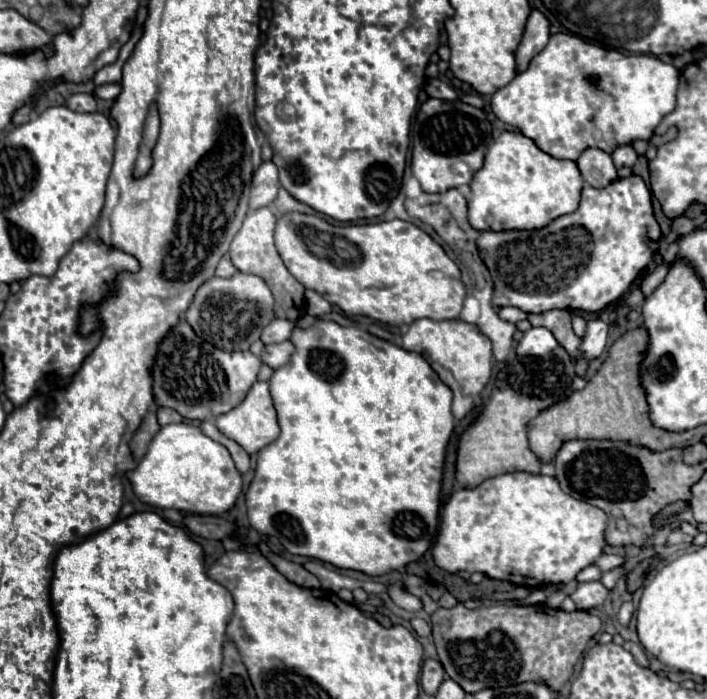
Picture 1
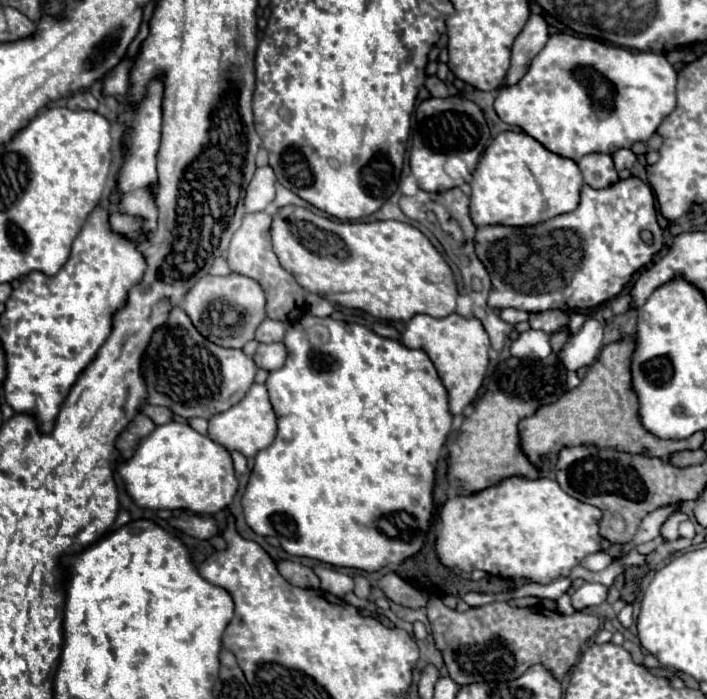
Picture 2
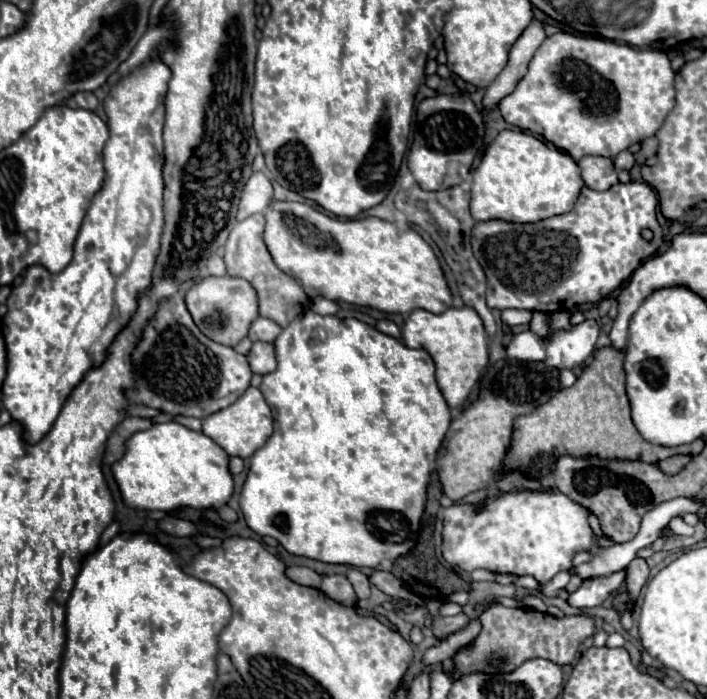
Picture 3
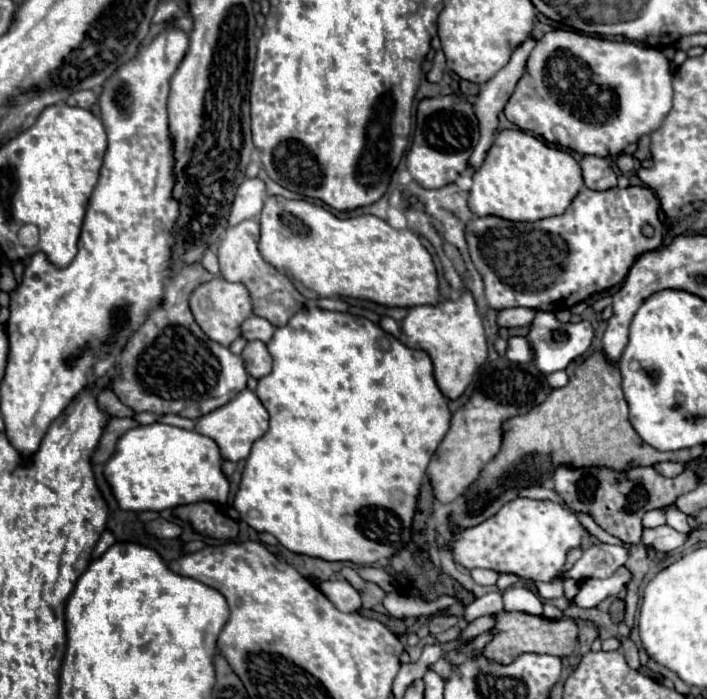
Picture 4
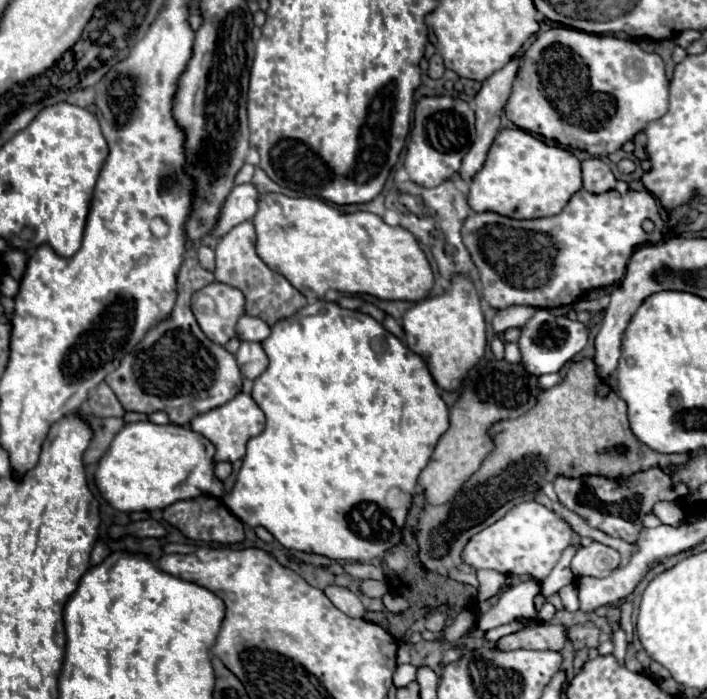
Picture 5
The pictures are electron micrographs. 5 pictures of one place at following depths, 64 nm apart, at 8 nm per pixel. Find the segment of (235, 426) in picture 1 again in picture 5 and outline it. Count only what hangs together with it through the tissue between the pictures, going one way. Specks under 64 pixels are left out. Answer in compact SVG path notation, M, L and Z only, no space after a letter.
M240 392L238 396L234 396L234 400L226 402L224 406L218 406L206 414L196 416L190 422L190 428L202 436L206 436L214 446L216 446L216 462L236 462L242 460L246 456L246 444L250 438L258 436L262 432L262 428L266 426L266 416L264 412L258 408L258 404L254 402L254 398L250 394Z

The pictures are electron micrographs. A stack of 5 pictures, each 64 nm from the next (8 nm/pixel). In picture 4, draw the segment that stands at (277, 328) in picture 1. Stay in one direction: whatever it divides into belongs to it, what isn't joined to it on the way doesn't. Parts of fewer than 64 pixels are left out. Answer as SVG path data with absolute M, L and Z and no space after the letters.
M250 316L242 324L242 336L246 340L262 340L262 342L268 342L274 336L274 326L268 320L262 320L260 316Z

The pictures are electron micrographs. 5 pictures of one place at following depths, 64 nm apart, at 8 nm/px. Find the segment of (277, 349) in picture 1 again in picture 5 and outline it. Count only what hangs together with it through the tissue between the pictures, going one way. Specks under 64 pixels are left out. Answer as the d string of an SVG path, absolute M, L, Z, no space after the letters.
M242 342L236 352L236 360L242 376L250 380L256 380L268 368L268 356L260 342Z

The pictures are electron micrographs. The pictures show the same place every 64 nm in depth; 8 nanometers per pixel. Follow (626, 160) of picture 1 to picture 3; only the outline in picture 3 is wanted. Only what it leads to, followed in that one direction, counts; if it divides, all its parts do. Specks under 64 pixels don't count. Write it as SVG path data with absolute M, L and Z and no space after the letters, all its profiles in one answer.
M628 150L620 152L618 156L614 156L614 166L616 166L616 170L630 170L634 164L635 158Z

